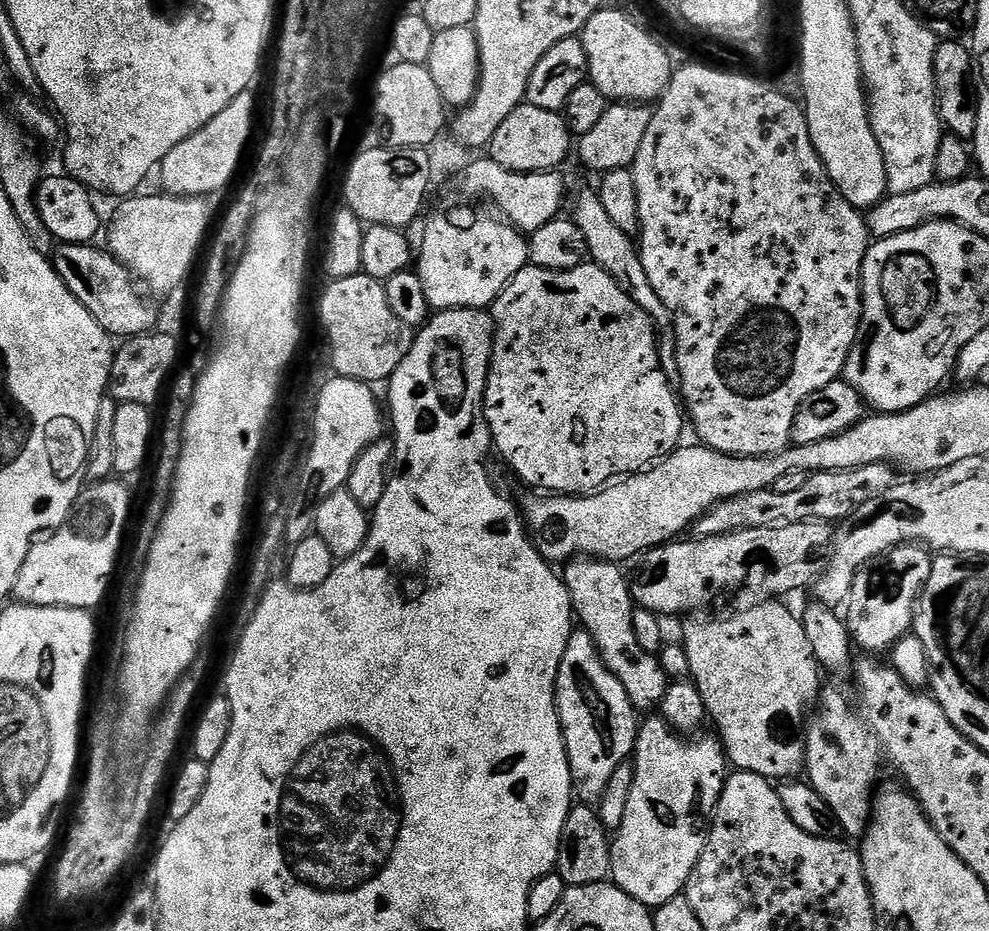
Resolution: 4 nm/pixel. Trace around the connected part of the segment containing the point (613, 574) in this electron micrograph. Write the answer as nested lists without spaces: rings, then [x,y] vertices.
[[[573,558],[563,565],[562,579],[570,594],[570,602],[575,619],[579,627],[594,638],[594,646],[600,652],[601,658],[606,662],[610,674],[622,682],[622,690],[626,690],[626,698],[630,698],[632,707],[637,713],[648,714],[651,710],[659,709],[662,698],[666,694],[670,677],[665,674],[660,665],[659,659],[655,655],[642,650],[641,643],[637,641],[637,635],[634,632],[634,614],[636,608],[632,599],[632,589],[630,580],[624,577],[624,572],[619,563],[611,560],[602,560],[599,558]]]

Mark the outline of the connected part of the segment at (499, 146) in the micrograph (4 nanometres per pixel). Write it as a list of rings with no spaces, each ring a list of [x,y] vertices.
[[[525,102],[498,126],[490,145],[490,158],[511,172],[550,172],[561,167],[559,164],[571,148],[573,151],[574,137],[563,115]]]

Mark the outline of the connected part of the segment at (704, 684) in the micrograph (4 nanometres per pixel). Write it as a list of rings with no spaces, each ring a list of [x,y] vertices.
[[[768,600],[725,620],[708,620],[705,624],[688,622],[684,628],[683,645],[686,658],[690,658],[688,676],[698,686],[702,702],[706,702],[711,723],[716,723],[715,731],[724,745],[729,765],[773,782],[788,782],[799,777],[796,775],[804,772],[802,729],[810,709],[822,695],[822,669],[816,661],[814,646],[810,646],[810,638],[806,638],[803,619],[797,613],[795,616],[786,605]]]

